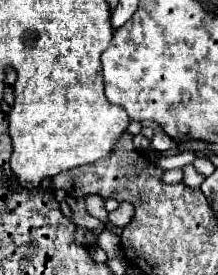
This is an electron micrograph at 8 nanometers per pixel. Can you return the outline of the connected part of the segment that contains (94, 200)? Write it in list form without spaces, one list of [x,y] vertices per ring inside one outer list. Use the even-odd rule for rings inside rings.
[[[89,195],[87,199],[87,211],[89,211],[89,215],[93,215],[93,217],[97,217],[99,221],[107,221],[107,211],[105,211],[105,207],[103,207],[103,197],[101,195]]]

